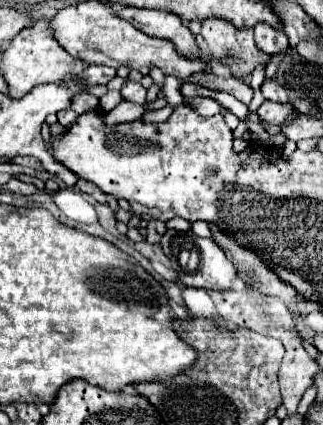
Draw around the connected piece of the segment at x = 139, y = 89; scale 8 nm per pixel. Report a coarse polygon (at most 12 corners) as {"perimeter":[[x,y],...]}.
{"perimeter":[[140,83],[122,87],[122,97],[130,103],[144,105],[146,89]]}

